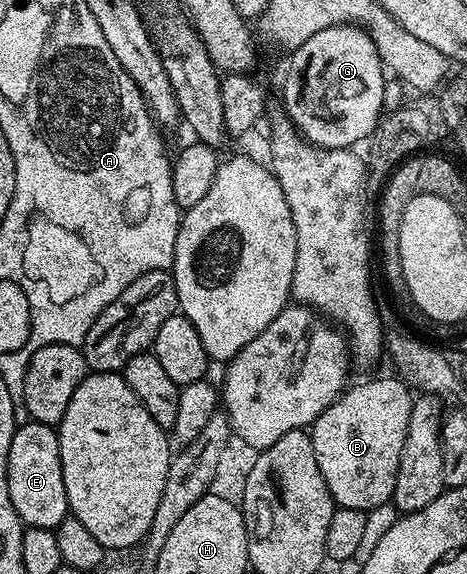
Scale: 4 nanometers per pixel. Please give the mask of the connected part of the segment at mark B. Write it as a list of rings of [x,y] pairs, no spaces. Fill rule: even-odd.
[[[390,376],[363,381],[360,385],[352,384],[309,426],[317,467],[321,467],[321,475],[340,509],[372,511],[381,508],[386,501],[388,504],[395,496],[395,480],[401,463],[401,451],[405,447],[405,435],[409,431],[413,393],[398,376]]]

